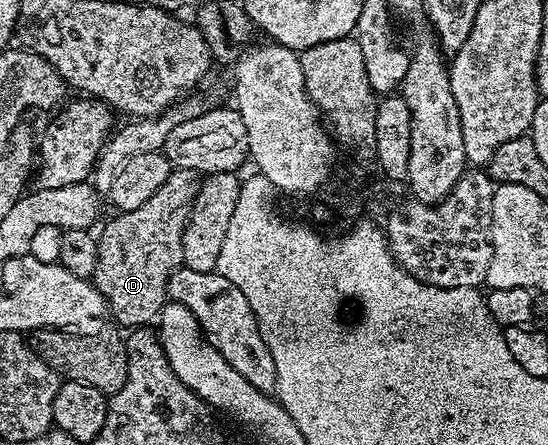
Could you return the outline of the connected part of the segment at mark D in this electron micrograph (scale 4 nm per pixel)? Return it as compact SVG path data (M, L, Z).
M174 169L154 192L154 197L149 197L139 209L113 214L113 219L98 231L98 257L96 268L90 273L90 282L102 293L110 315L124 329L151 324L163 309L168 299L170 277L184 262L182 233L201 182L201 172Z

